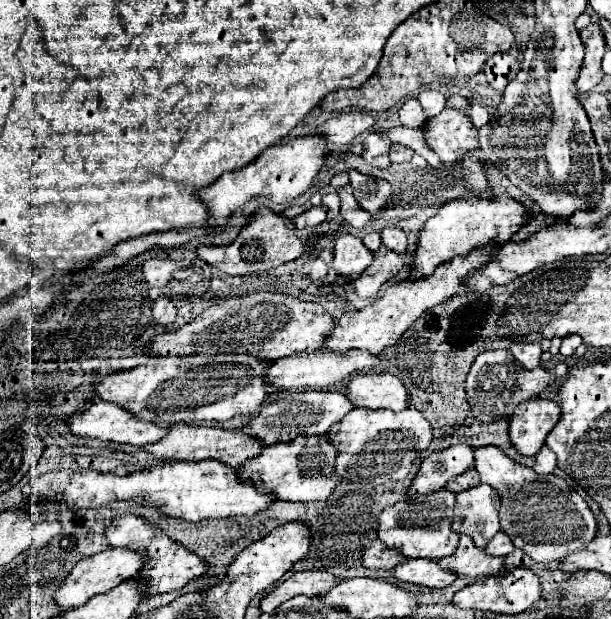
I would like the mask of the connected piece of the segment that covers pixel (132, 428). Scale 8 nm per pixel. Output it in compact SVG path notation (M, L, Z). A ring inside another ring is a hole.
M94 401L90 407L70 415L68 427L70 427L70 433L76 437L92 437L92 439L100 439L104 443L106 441L128 443L128 445L136 445L136 447L156 443L156 439L160 439L160 435L164 435L164 431L166 431L166 427L158 427L154 423L144 423L142 419L128 415L128 411L124 411L120 405L104 403L104 401Z

